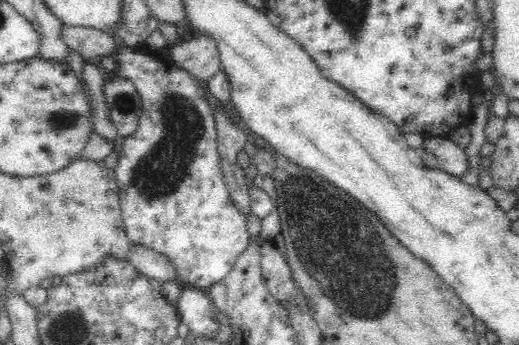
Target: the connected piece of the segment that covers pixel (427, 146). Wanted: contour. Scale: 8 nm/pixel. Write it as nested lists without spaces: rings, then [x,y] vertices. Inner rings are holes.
[[[423,137],[422,150],[435,155],[438,168],[457,178],[469,168],[465,149],[461,149],[446,137]]]

